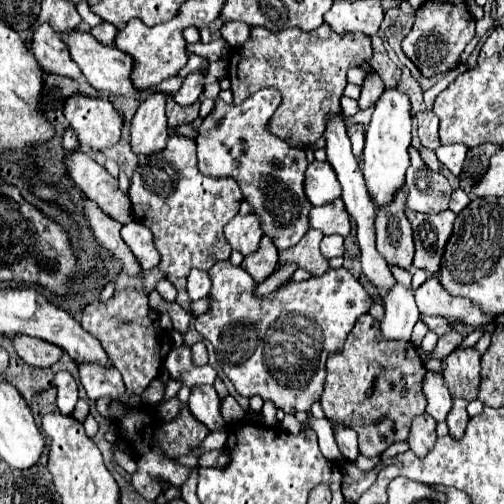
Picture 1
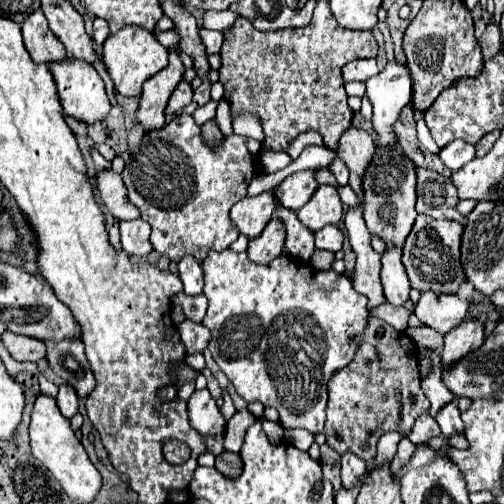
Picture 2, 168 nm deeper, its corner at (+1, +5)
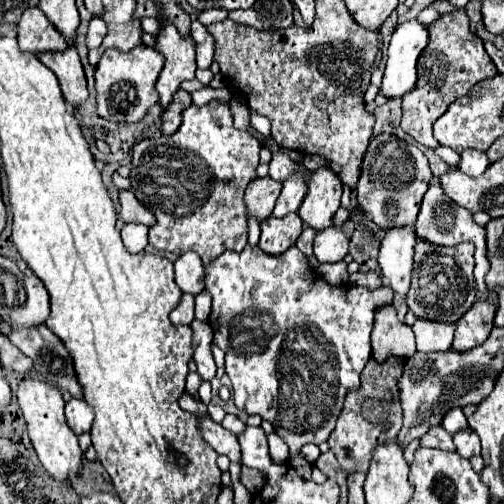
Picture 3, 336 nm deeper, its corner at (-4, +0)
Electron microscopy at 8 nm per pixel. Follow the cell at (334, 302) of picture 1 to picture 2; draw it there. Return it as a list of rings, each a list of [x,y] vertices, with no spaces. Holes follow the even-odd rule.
[[[210,251],[202,261],[204,295],[208,297],[208,313],[202,325],[210,329],[210,351],[218,367],[234,385],[244,401],[260,401],[264,407],[276,407],[284,429],[304,427],[320,433],[326,421],[326,383],[334,371],[346,367],[356,353],[356,343],[350,337],[366,327],[368,299],[352,287],[346,273],[312,271],[308,265],[296,263],[288,253],[278,255],[270,265],[252,263],[246,253]]]

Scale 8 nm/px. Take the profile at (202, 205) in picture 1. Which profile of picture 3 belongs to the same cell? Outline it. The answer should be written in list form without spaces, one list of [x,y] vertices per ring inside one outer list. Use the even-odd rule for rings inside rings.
[[[211,100],[209,104],[205,106],[195,106],[191,104],[189,108],[185,108],[183,112],[183,124],[181,128],[171,134],[171,136],[159,136],[159,138],[147,138],[147,140],[141,140],[137,146],[135,146],[135,154],[133,154],[133,170],[131,170],[131,190],[133,194],[137,196],[139,202],[143,202],[157,218],[157,224],[149,228],[149,244],[155,248],[155,250],[165,250],[165,252],[173,252],[173,254],[185,254],[185,252],[197,252],[201,256],[201,260],[205,264],[209,264],[209,260],[215,260],[217,256],[221,256],[221,252],[225,250],[237,250],[241,252],[247,244],[247,212],[245,212],[245,202],[243,202],[243,194],[245,194],[245,188],[247,184],[257,176],[255,168],[259,164],[259,150],[261,150],[261,144],[247,132],[243,130],[237,130],[233,126],[233,116],[231,116],[231,108],[227,102],[223,100]]]

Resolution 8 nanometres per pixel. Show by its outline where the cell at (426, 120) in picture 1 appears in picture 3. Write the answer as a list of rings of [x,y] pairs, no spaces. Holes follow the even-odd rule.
[[[439,146],[437,150],[435,150],[445,162],[449,162],[453,168],[457,168],[457,164],[459,164],[459,160],[461,156],[455,152],[455,150],[451,150],[451,148],[445,148],[445,146]]]

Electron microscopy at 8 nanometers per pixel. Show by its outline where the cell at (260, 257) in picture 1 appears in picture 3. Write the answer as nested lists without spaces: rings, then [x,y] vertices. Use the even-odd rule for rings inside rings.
[[[287,214],[285,218],[269,218],[261,222],[259,246],[267,254],[281,254],[291,248],[303,230],[303,222],[297,214]]]

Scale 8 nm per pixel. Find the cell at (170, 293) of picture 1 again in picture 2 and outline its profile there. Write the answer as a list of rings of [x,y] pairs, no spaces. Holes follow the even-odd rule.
[[[176,293],[176,295],[172,295],[170,301],[172,301],[174,307],[182,307],[184,315],[186,315],[188,319],[196,321],[196,323],[200,323],[202,317],[206,315],[206,305],[208,305],[208,301],[206,301],[204,295],[189,296],[186,295],[186,293]]]

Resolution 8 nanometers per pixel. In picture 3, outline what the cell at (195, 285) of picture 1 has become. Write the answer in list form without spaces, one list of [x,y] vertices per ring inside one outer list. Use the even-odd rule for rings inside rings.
[[[193,252],[181,254],[175,260],[175,280],[183,292],[199,294],[205,290],[205,264]]]

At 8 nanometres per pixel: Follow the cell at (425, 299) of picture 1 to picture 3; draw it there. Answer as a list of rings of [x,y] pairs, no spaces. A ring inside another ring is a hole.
[[[415,320],[413,324],[417,352],[447,352],[453,344],[455,324]]]

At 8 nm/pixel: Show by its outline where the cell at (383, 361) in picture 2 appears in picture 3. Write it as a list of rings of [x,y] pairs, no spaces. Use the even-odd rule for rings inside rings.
[[[371,358],[361,374],[361,388],[347,394],[337,426],[327,440],[329,448],[333,450],[341,468],[347,474],[367,472],[373,450],[381,442],[397,438],[397,432],[401,430],[401,402],[397,392],[397,378],[403,374],[403,364],[403,358],[399,362],[395,358],[389,358],[385,364],[377,364]]]

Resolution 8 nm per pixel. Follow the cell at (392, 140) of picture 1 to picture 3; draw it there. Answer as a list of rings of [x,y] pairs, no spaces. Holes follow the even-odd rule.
[[[417,18],[399,22],[389,42],[389,58],[381,92],[389,98],[401,98],[417,82],[417,58],[429,44],[427,26]]]

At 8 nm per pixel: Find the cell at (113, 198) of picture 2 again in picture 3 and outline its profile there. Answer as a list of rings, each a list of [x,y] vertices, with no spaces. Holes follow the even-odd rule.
[[[123,190],[119,192],[119,200],[121,200],[121,218],[125,222],[141,222],[145,226],[153,226],[155,224],[155,216],[153,212],[149,212],[149,208],[145,208],[131,190]]]

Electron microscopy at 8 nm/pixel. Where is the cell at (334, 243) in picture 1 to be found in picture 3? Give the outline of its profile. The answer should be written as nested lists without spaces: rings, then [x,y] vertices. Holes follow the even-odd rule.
[[[329,226],[329,228],[321,230],[321,232],[317,232],[313,254],[317,256],[317,260],[321,264],[325,264],[325,262],[333,264],[333,262],[339,262],[339,260],[343,260],[347,256],[347,252],[349,252],[347,244],[349,244],[347,236],[339,228]]]

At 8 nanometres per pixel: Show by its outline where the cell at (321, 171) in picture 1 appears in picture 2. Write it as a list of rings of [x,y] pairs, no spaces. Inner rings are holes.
[[[306,169],[288,175],[276,187],[276,197],[280,199],[280,203],[294,211],[300,209],[304,203],[308,203],[308,199],[312,199],[312,195],[316,193],[316,187],[320,187],[320,183],[316,181],[318,171],[320,169]]]

